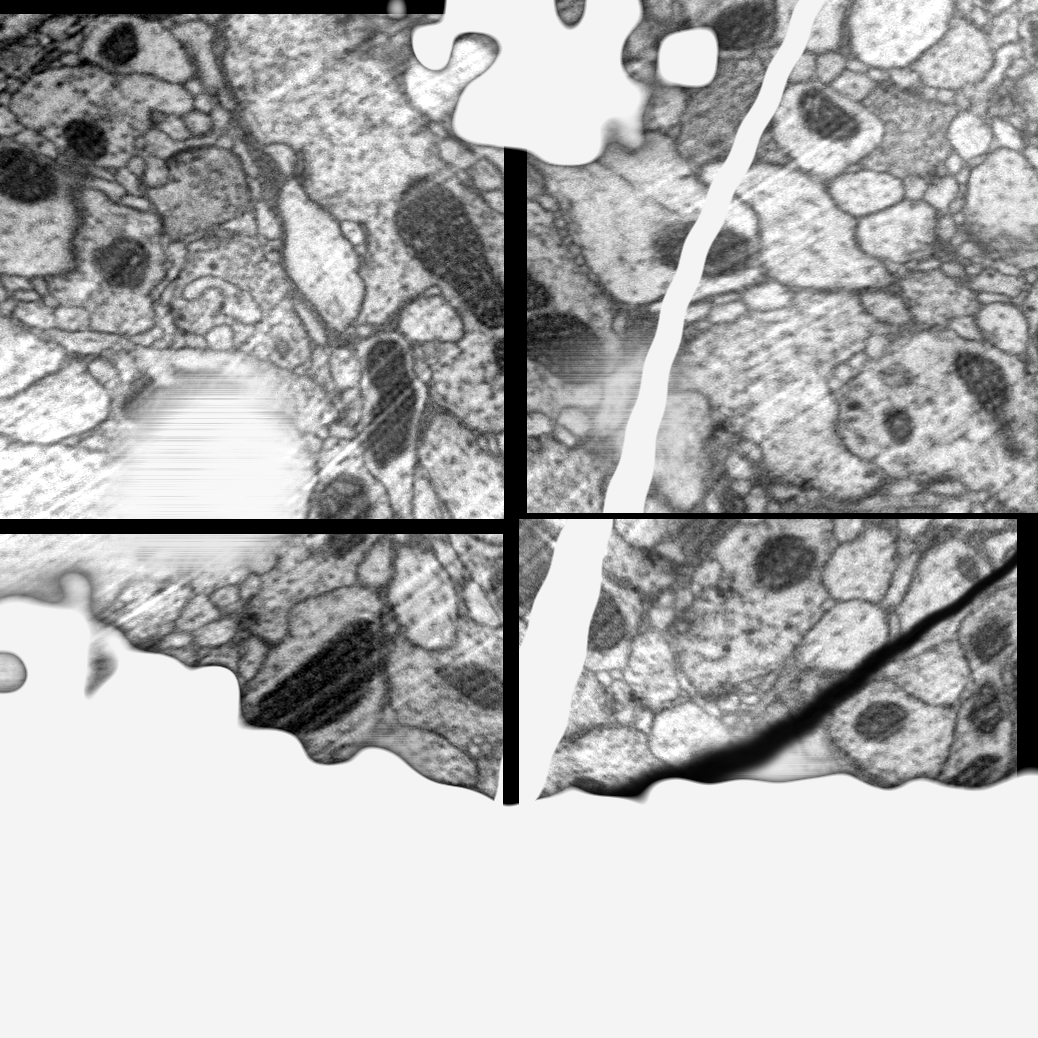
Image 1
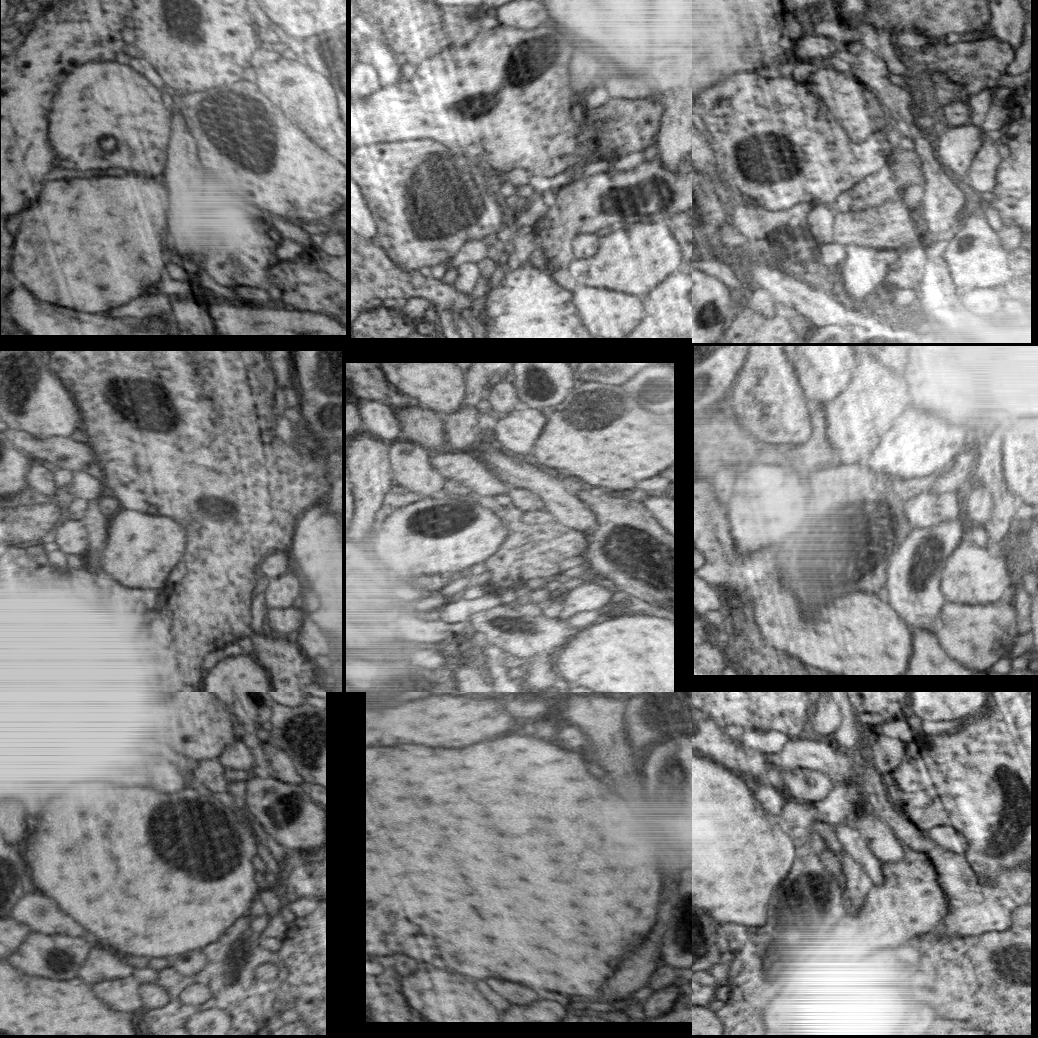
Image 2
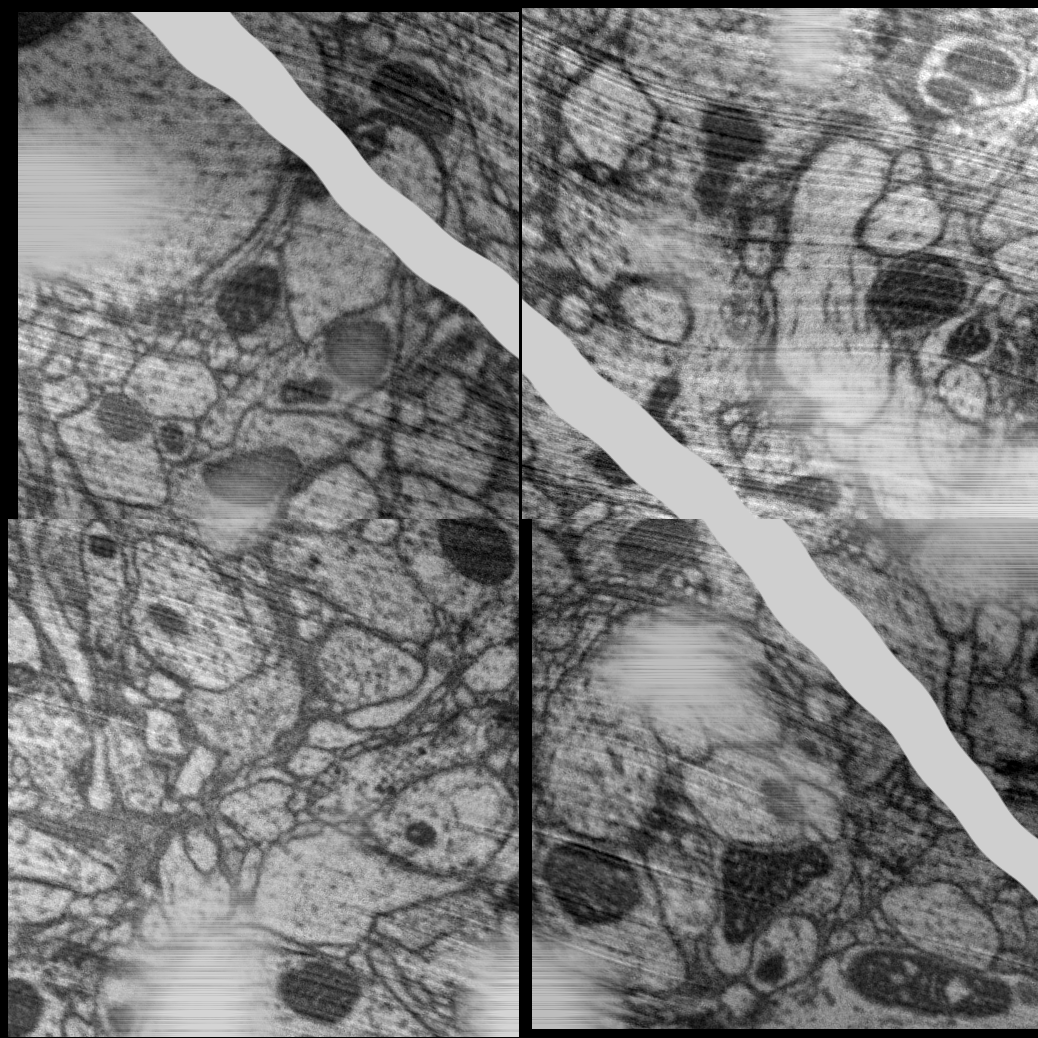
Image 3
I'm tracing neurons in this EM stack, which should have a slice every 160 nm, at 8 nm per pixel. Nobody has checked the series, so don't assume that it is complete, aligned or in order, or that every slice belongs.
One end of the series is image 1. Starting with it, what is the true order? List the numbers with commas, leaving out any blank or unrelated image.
1, 3, 2

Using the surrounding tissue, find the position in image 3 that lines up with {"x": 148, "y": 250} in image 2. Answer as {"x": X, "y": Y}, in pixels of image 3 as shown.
{"x": 369, "y": 921}

